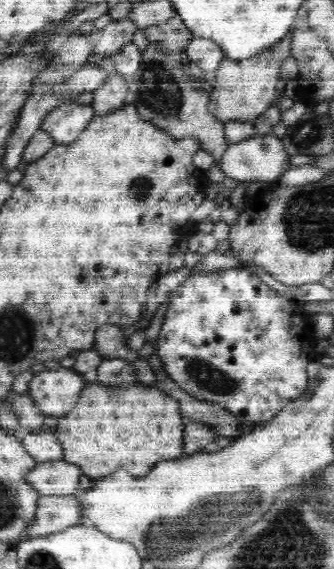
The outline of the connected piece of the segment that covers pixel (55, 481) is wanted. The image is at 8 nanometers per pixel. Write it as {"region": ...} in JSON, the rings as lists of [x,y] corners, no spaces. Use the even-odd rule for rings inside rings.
{"region":[[[65,459],[37,463],[27,474],[25,481],[45,496],[69,496],[78,494],[82,468]]]}

